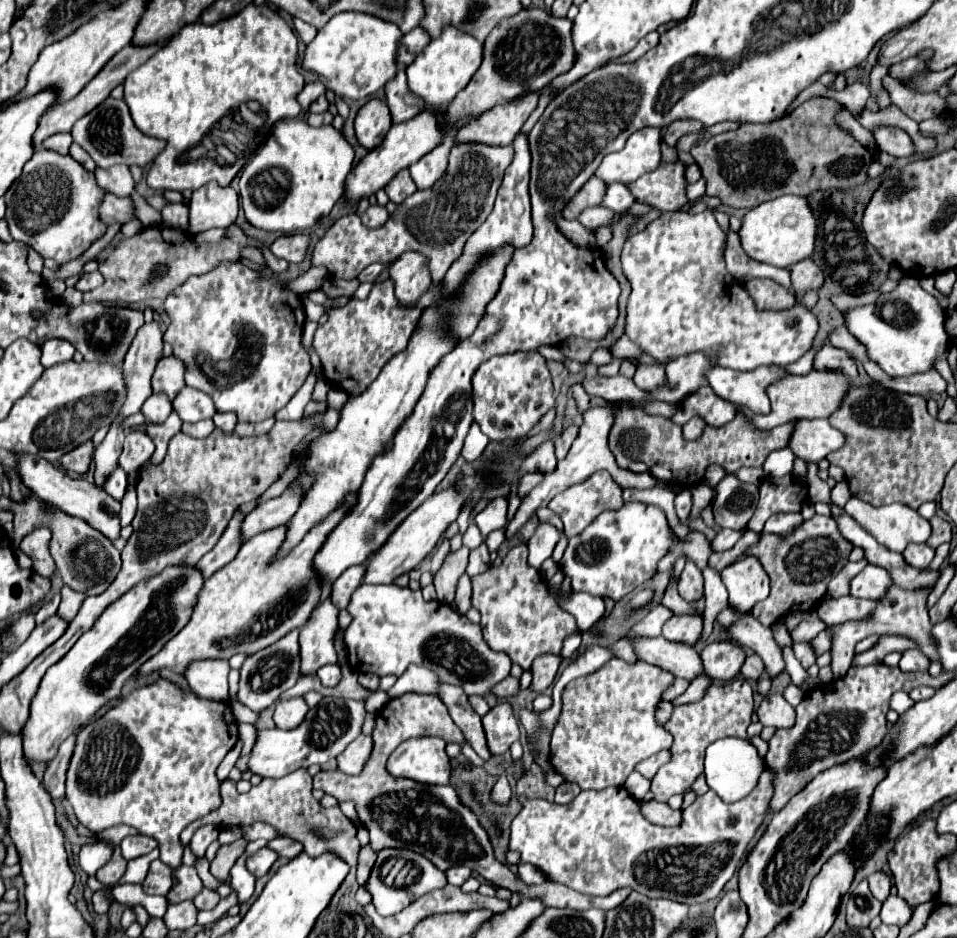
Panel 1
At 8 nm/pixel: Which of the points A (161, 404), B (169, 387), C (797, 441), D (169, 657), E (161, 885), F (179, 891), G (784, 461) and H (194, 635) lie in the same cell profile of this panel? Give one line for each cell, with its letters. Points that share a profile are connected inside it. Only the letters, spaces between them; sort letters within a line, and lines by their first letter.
A
B
C
D H
E
F
G

